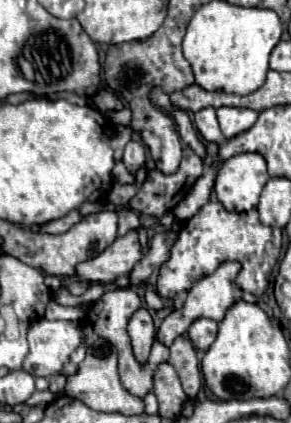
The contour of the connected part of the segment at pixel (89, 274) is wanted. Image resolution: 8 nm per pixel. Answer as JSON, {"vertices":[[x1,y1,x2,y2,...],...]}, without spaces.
{"vertices":[[131,230,125,236,117,238,105,252,99,256,77,264,75,272,81,282,87,284,111,284,119,276,131,272,131,268,143,258,137,232]]}

